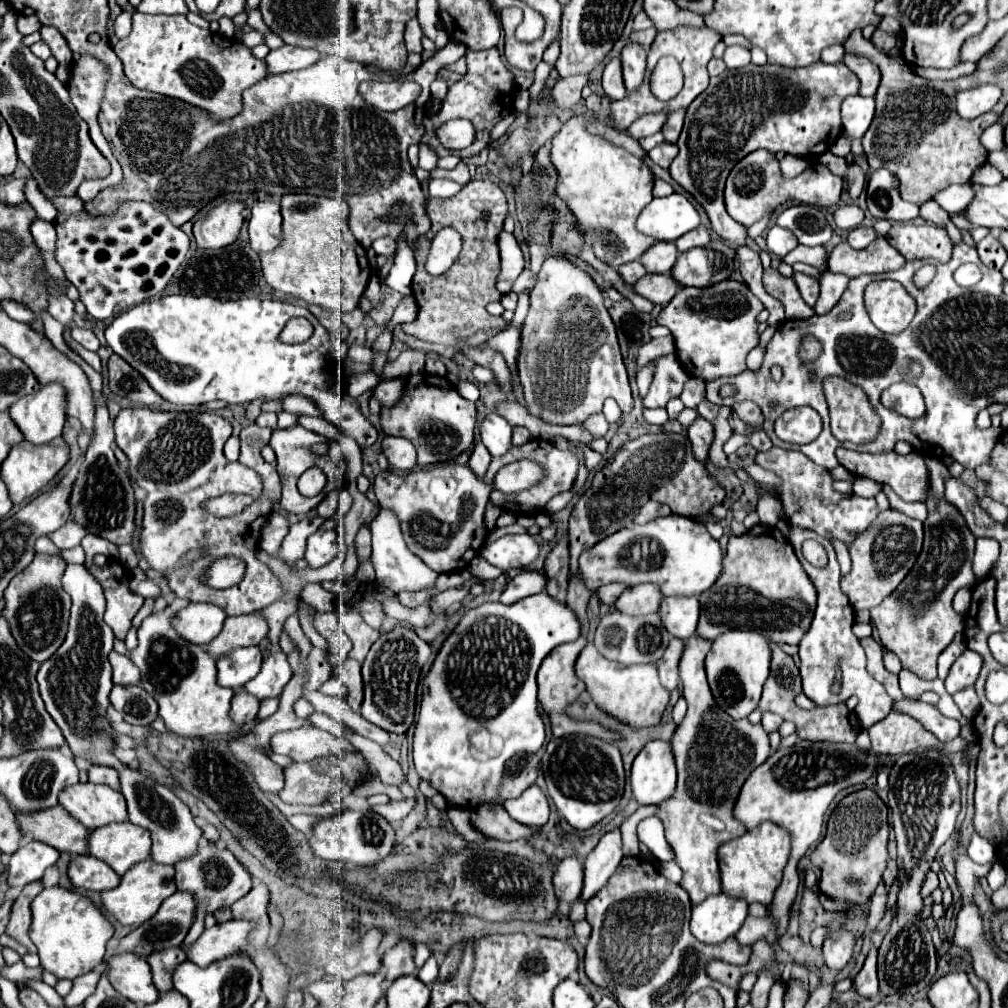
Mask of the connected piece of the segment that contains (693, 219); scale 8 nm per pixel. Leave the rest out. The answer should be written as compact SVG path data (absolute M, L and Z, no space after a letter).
M675 192L665 198L653 198L639 214L637 230L659 242L673 242L699 224L701 216L695 206L683 194Z

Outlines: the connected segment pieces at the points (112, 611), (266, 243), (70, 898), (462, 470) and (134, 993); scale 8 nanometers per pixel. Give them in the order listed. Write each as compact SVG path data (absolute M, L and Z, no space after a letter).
M107 562L101 572L91 572L103 586L107 598L105 622L113 630L117 640L125 640L131 630L131 620L143 606L143 598L129 590L129 574L121 562Z
M255 200L249 218L249 240L255 252L269 252L281 240L281 206L277 200Z
M61 886L45 888L31 902L31 912L33 924L29 936L37 946L37 954L41 954L41 966L45 970L53 972L57 978L75 980L103 964L105 948L115 934L115 928L87 896L67 892Z
M445 464L409 474L381 472L375 478L377 502L397 514L401 532L413 554L423 558L435 572L465 570L481 552L487 536L483 512L489 502L491 486L473 474L469 466Z
M119 954L109 958L107 964L109 964L109 980L121 996L135 1002L137 1006L157 1002L159 990L155 990L147 960L135 954Z

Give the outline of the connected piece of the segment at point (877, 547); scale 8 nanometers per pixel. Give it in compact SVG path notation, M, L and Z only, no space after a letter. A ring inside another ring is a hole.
M897 510L881 512L875 522L859 534L849 546L853 568L847 578L841 580L841 588L847 594L851 606L855 610L871 610L881 604L887 594L897 590L903 578L909 574L909 566L919 558L923 544L923 524L919 520L907 518Z

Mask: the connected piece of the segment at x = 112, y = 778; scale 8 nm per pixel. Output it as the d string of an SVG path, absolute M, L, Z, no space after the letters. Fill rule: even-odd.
M91 766L89 768L89 782L99 782L99 784L107 784L113 790L119 790L119 774L115 768L107 768L107 766Z

